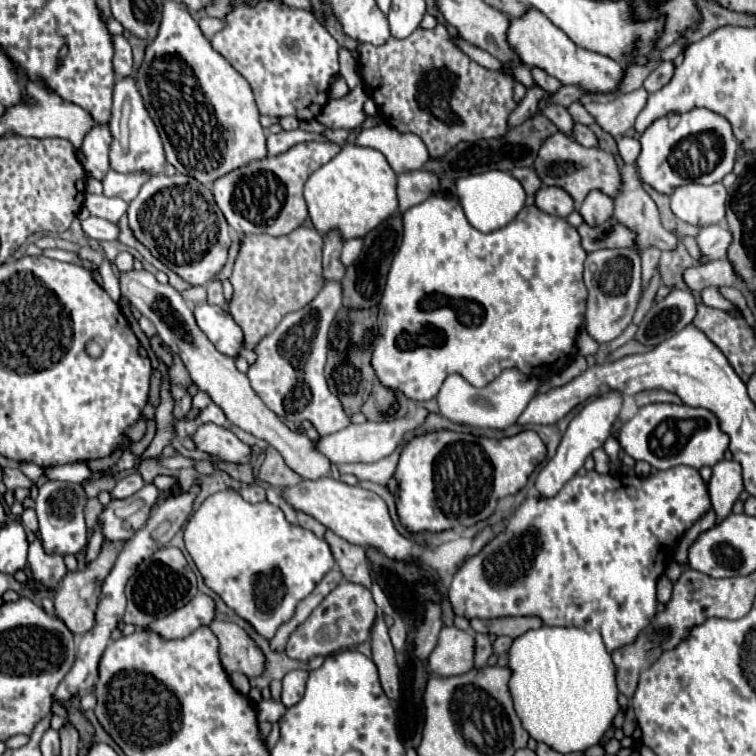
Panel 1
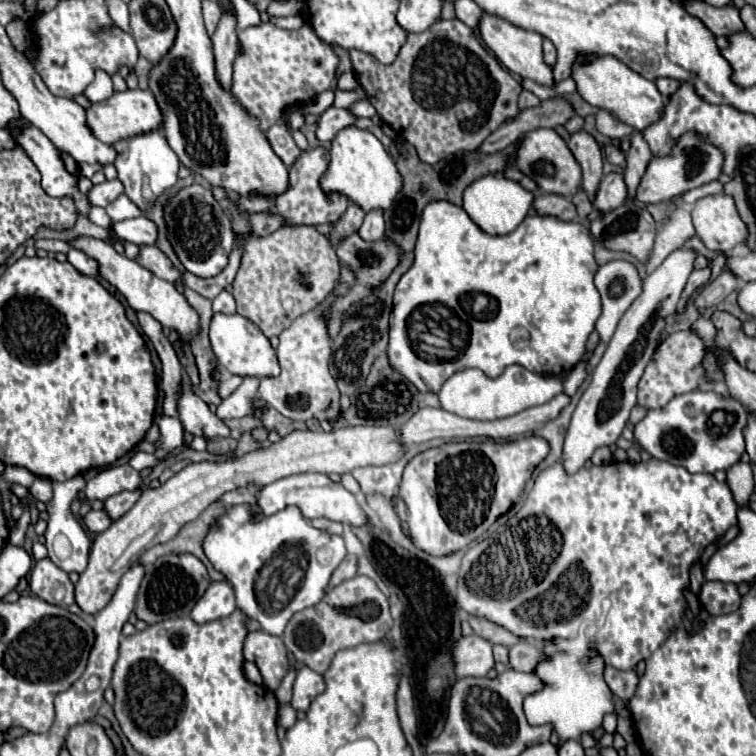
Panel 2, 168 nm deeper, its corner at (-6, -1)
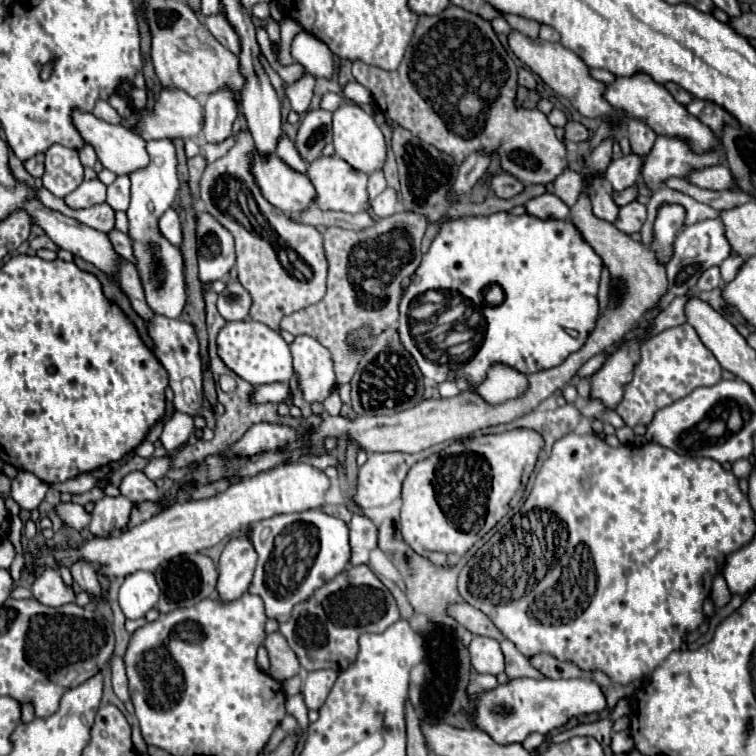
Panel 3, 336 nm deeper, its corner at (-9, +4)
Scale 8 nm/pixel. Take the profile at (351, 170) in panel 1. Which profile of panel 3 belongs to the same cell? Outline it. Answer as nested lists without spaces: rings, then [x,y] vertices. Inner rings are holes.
[[[344,102],[336,112],[334,112],[334,122],[332,122],[332,132],[334,132],[334,150],[336,156],[346,160],[354,170],[364,172],[372,176],[374,172],[384,168],[386,162],[386,142],[384,136],[376,124],[376,120],[366,114],[360,106]]]

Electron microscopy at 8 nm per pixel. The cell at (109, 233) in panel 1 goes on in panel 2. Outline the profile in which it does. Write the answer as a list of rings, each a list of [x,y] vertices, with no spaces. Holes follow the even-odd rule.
[[[147,217],[125,219],[113,223],[113,231],[121,241],[131,241],[135,245],[155,245],[157,243],[157,225]]]

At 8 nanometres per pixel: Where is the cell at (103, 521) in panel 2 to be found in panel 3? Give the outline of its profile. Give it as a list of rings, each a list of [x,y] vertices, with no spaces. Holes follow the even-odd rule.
[[[62,502],[60,506],[56,506],[56,512],[60,514],[60,518],[68,524],[68,526],[72,526],[72,528],[76,528],[76,530],[82,530],[82,528],[86,528],[88,524],[90,524],[90,514],[84,510],[84,506],[80,506],[80,504],[74,504],[74,502]]]

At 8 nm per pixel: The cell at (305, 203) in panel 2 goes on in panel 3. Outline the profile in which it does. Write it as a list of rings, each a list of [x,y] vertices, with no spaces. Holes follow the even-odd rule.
[[[320,156],[308,166],[308,178],[316,188],[314,204],[320,210],[340,210],[340,212],[364,212],[368,210],[368,196],[366,196],[366,182],[368,176],[362,176],[362,172],[354,172],[350,164],[346,164],[338,156]]]

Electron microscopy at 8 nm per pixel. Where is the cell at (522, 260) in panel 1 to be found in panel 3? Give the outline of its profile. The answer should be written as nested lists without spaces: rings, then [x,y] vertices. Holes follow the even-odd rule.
[[[496,212],[490,216],[464,216],[446,220],[438,234],[434,236],[430,250],[422,256],[418,270],[412,276],[410,286],[406,288],[400,314],[402,320],[408,320],[408,306],[414,298],[422,296],[428,290],[454,290],[468,298],[474,310],[484,318],[474,328],[474,336],[466,344],[458,344],[452,348],[442,348],[440,344],[416,344],[416,340],[406,340],[406,350],[414,356],[418,368],[426,378],[436,380],[438,384],[444,380],[468,380],[470,384],[478,384],[482,376],[486,376],[486,368],[494,362],[510,364],[524,374],[534,374],[546,368],[554,368],[566,360],[572,352],[580,350],[594,330],[598,320],[598,286],[600,286],[600,270],[602,258],[594,252],[594,248],[584,240],[582,232],[570,220],[542,220],[532,214],[514,216],[510,212]],[[492,284],[498,284],[504,292],[502,304],[488,304],[486,292]],[[568,330],[578,330],[578,338],[572,338]]]

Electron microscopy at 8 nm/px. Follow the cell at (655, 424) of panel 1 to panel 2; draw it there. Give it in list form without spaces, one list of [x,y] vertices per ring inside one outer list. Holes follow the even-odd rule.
[[[693,391],[673,397],[665,409],[649,411],[645,419],[635,425],[635,439],[649,455],[673,465],[683,465],[689,473],[713,473],[717,469],[729,469],[741,461],[741,455],[745,453],[745,427],[747,409],[739,399],[717,391]],[[715,411],[725,411],[727,415],[727,421],[721,427],[711,423]]]

